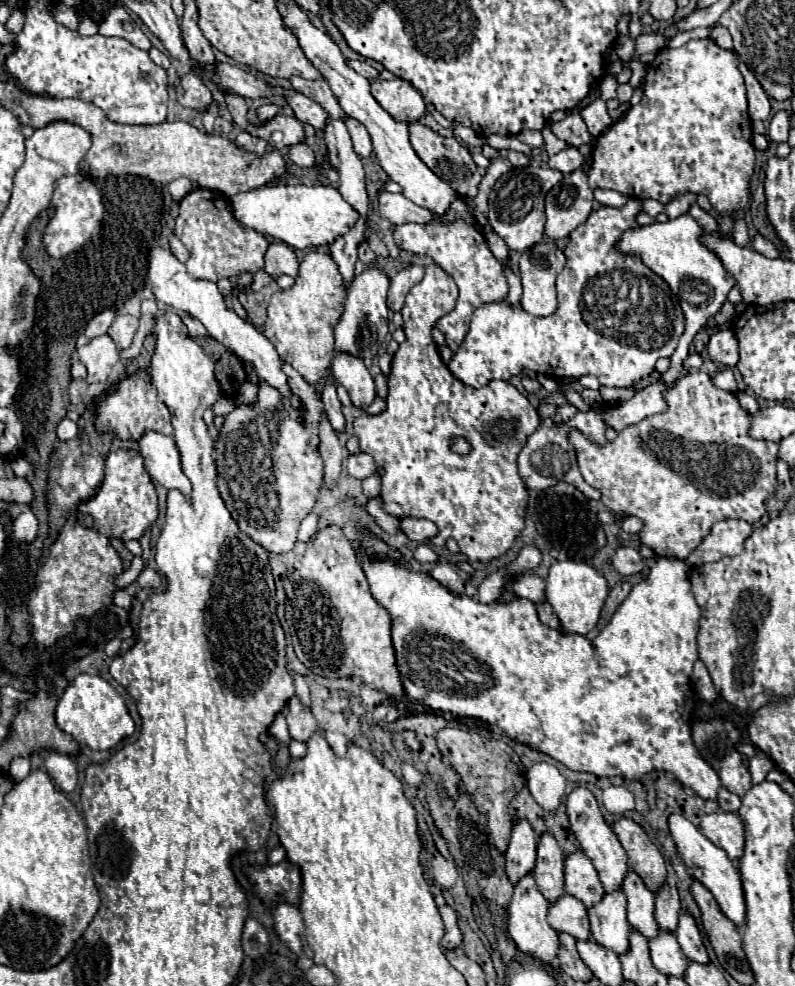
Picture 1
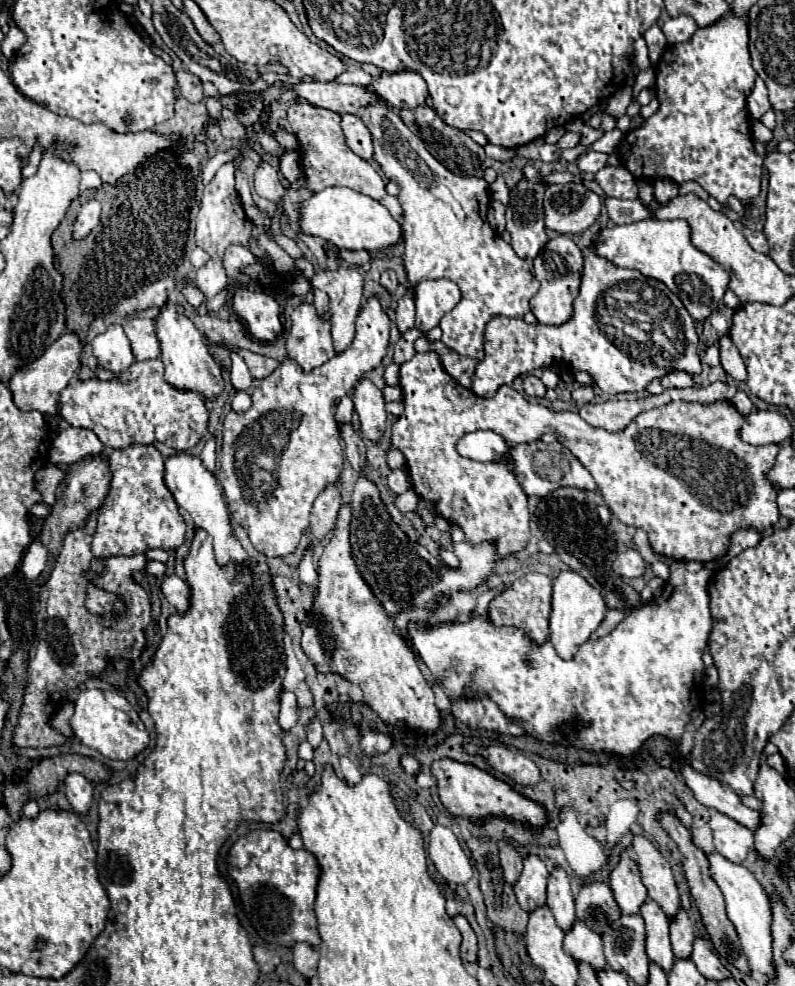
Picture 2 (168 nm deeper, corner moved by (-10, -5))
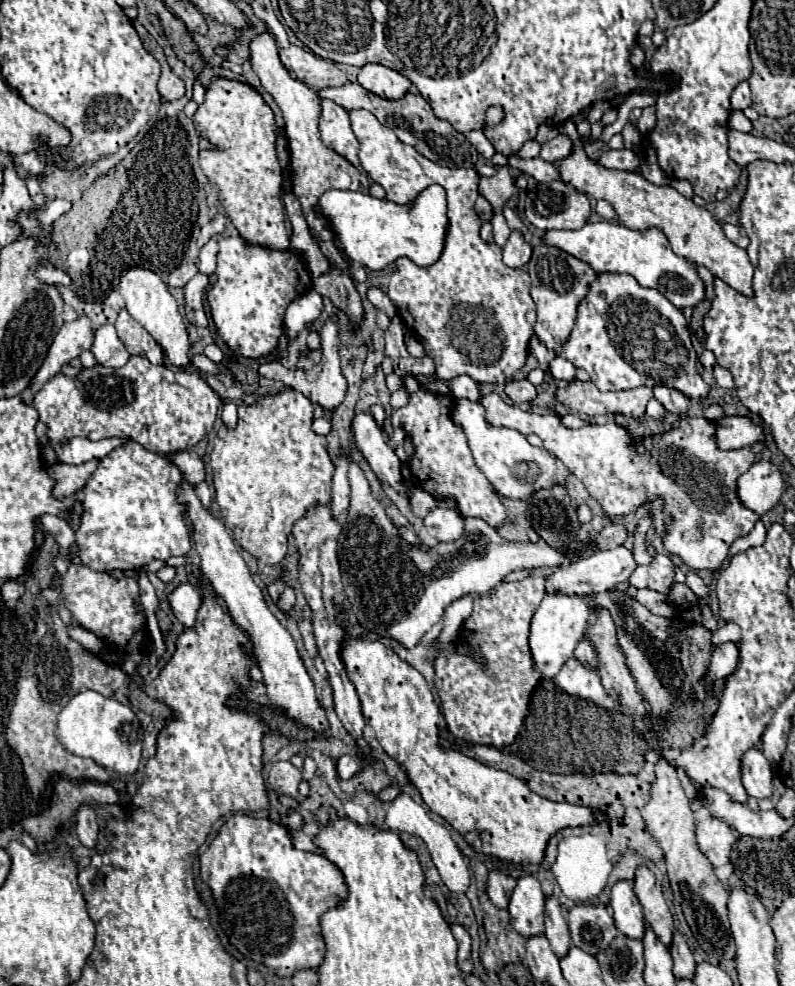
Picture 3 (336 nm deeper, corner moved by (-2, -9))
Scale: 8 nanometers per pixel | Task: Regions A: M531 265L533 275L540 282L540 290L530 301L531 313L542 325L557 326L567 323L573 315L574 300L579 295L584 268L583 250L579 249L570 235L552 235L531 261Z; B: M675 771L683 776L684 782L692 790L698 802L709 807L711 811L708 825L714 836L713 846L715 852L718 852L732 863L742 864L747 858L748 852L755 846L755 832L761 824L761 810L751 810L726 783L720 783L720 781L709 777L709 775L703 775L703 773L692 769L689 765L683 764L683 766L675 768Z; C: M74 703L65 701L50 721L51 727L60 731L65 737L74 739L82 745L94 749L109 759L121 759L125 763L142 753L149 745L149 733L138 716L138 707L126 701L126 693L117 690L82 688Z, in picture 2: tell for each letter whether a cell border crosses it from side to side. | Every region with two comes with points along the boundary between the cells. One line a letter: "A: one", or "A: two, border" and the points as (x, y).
A: one
B: two, border (711, 811), (715, 809), (722, 812), (754, 832)
C: two, border (73, 703), (73, 712), (69, 718), (69, 727), (73, 738)

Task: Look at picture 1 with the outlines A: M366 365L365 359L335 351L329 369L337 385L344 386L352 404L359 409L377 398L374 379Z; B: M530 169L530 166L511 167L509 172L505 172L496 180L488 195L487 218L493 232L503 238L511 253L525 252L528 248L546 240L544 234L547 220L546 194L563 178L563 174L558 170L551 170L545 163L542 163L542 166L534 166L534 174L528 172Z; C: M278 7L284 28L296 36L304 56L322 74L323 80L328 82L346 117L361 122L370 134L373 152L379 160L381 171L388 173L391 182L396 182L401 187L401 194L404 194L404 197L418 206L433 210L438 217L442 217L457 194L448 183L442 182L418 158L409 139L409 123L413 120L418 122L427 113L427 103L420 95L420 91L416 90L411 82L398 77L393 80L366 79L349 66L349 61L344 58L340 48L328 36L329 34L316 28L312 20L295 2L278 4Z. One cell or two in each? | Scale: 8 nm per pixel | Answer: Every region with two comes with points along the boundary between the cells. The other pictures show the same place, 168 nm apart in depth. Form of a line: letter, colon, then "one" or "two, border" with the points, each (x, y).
A: one
B: one
C: two, border (371, 80), (371, 95), (396, 120), (408, 123)

